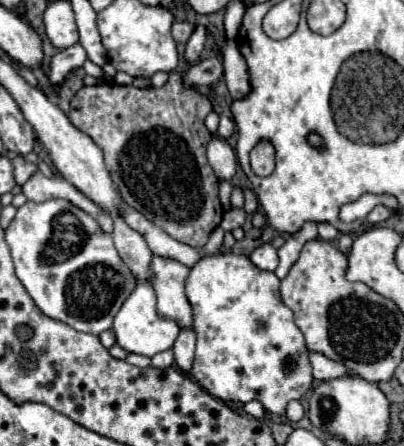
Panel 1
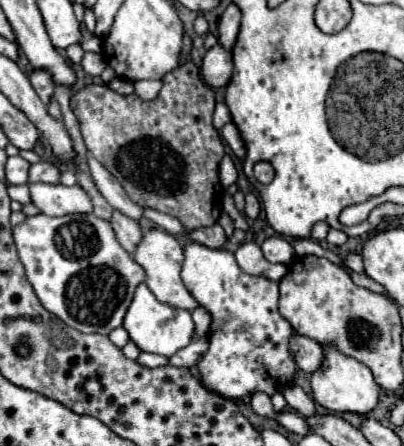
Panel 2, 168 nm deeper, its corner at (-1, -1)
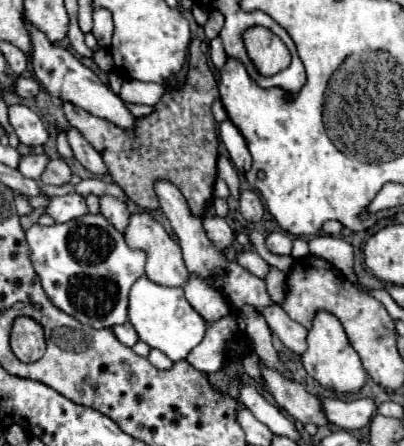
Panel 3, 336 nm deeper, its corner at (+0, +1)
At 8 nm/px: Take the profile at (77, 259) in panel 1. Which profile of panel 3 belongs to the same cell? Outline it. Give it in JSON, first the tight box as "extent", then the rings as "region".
{"extent":[27,214,147,328],"region":[[[87,214],[77,220],[53,226],[33,224],[27,230],[27,242],[33,252],[31,260],[41,278],[43,290],[57,308],[93,328],[113,328],[127,322],[127,294],[131,284],[145,274],[147,254],[143,250],[131,250],[125,244],[123,234],[115,226],[111,226],[101,214]]]}

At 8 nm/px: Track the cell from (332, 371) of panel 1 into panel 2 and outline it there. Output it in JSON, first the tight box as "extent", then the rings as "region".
{"extent":[290,334,324,374],"region":[[[296,334],[290,340],[290,352],[292,352],[298,368],[308,372],[308,374],[316,372],[322,366],[322,356],[324,356],[322,346],[316,340],[312,340],[312,338]]]}

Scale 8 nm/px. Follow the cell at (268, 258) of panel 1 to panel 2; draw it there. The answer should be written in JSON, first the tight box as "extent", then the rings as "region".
{"extent":[262,236,294,264],"region":[[[272,236],[262,244],[262,254],[272,264],[288,264],[294,258],[294,250],[290,242],[280,236]]]}

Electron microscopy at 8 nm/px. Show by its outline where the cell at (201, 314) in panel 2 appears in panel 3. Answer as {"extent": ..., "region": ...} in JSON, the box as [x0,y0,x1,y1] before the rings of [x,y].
{"extent":[183,274,231,322],"region":[[[189,274],[183,290],[185,290],[185,296],[187,296],[189,304],[207,322],[219,320],[219,318],[223,318],[223,316],[227,316],[231,312],[231,306],[227,304],[225,296],[215,286],[209,286],[209,282],[205,282],[201,276]]]}

